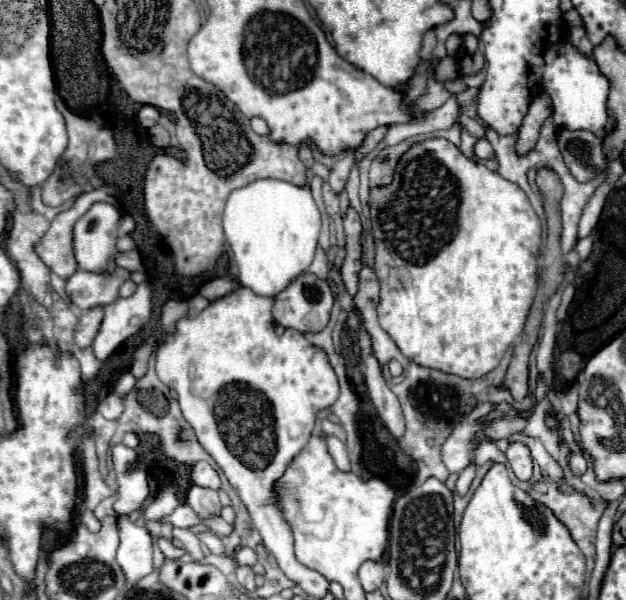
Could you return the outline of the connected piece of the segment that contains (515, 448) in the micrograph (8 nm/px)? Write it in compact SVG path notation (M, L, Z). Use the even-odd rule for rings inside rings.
M511 443L511 447L505 451L505 455L509 457L511 469L519 479L531 479L531 471L533 471L533 463L531 463L531 455L529 449L523 443Z

